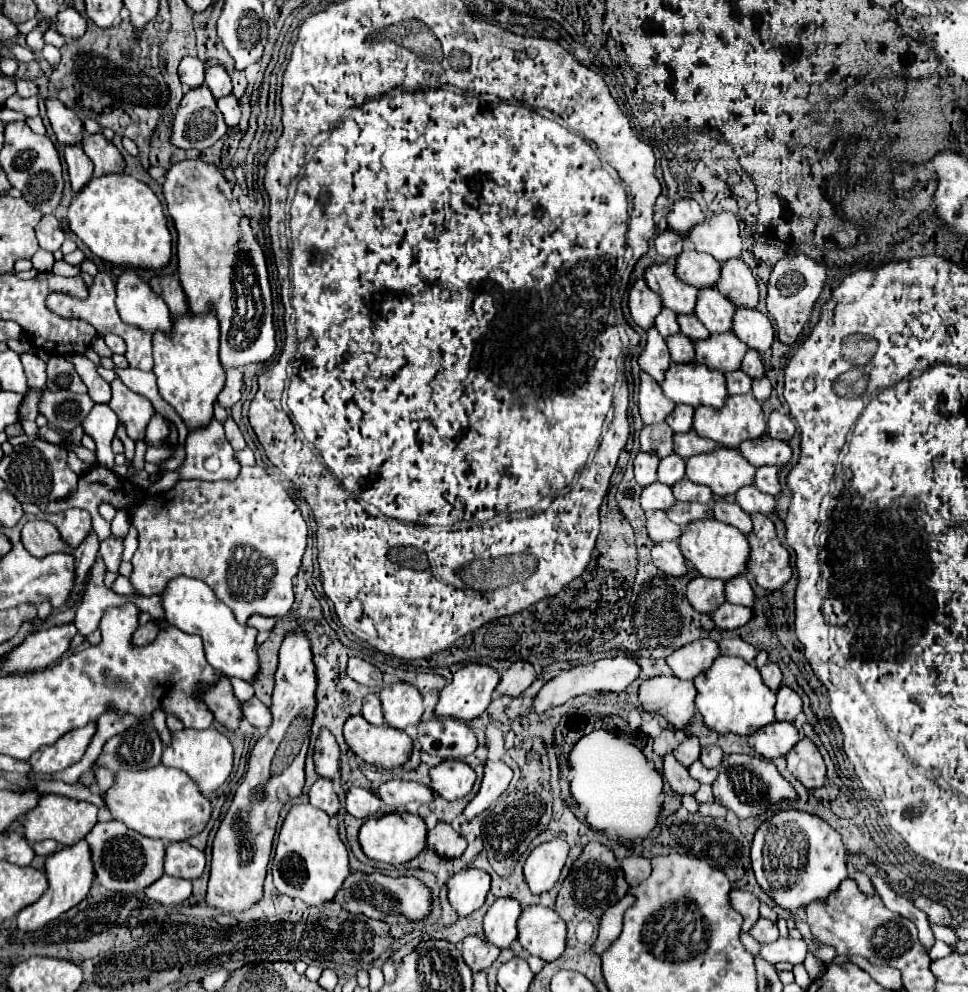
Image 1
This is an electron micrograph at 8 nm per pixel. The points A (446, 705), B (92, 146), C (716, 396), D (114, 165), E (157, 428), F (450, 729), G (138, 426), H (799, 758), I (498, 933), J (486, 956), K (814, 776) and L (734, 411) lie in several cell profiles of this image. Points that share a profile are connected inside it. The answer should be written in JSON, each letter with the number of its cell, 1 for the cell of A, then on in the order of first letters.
{"A":1,"B":2,"C":3,"D":2,"E":4,"F":5,"G":6,"H":7,"I":8,"J":9,"K":7,"L":10}

